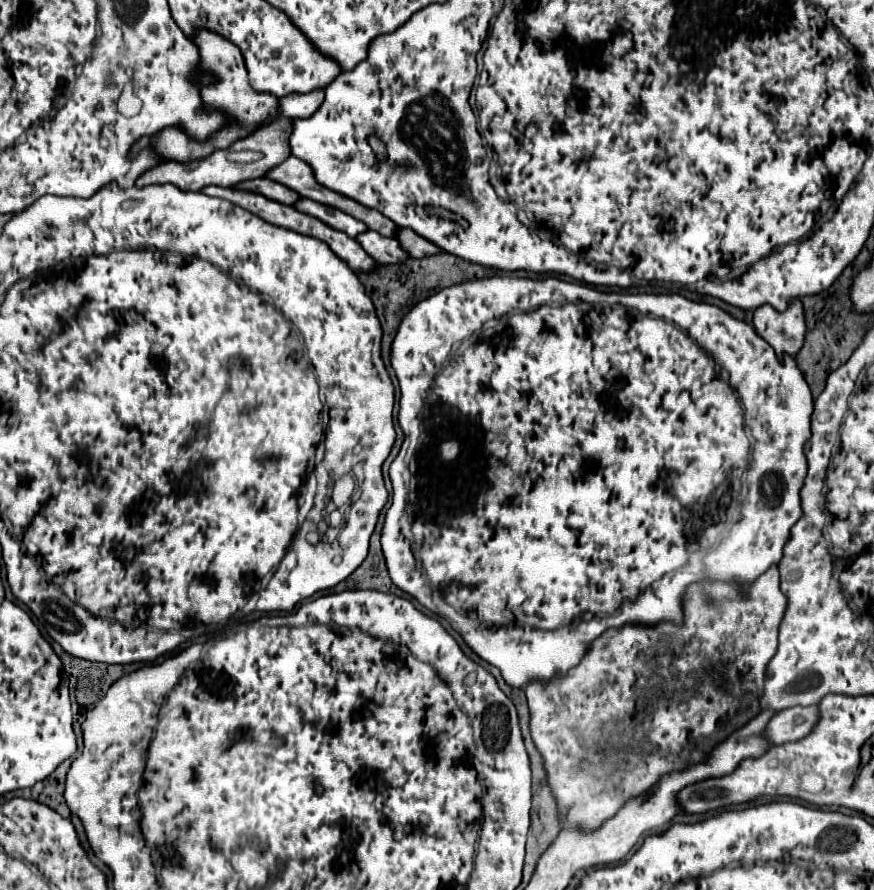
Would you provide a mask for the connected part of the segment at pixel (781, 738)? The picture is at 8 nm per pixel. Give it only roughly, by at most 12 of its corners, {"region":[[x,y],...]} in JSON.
{"region":[[817,706],[777,712],[763,730],[771,746],[811,732]]}

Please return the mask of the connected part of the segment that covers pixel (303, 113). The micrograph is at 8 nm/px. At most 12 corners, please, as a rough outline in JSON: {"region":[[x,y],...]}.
{"region":[[323,90],[279,100],[285,118],[309,118],[323,102]]}

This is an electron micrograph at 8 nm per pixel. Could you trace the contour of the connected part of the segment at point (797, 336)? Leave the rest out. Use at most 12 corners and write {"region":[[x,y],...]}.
{"region":[[803,306],[753,312],[753,328],[777,350],[795,356],[805,338]]}

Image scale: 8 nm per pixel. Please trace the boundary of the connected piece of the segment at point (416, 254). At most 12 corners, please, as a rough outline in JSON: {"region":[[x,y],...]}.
{"region":[[397,228],[401,248],[413,258],[441,250],[411,228]]}

